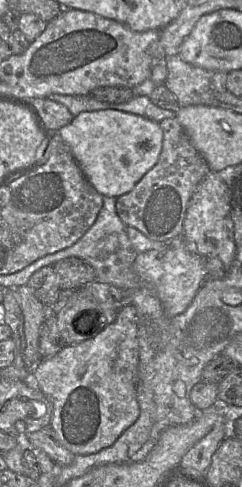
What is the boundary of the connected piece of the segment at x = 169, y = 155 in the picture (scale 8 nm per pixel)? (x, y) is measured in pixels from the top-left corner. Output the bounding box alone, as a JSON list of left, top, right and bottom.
[116,117,211,243]

